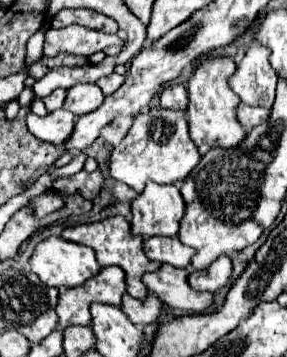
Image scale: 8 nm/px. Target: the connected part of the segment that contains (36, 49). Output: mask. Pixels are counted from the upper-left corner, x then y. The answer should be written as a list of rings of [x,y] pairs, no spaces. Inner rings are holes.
[[[46,18],[44,24],[42,24],[42,28],[28,40],[28,60],[26,60],[28,64],[36,62],[42,56],[42,44],[44,44],[44,32],[46,32],[46,28],[50,28],[50,18]]]

